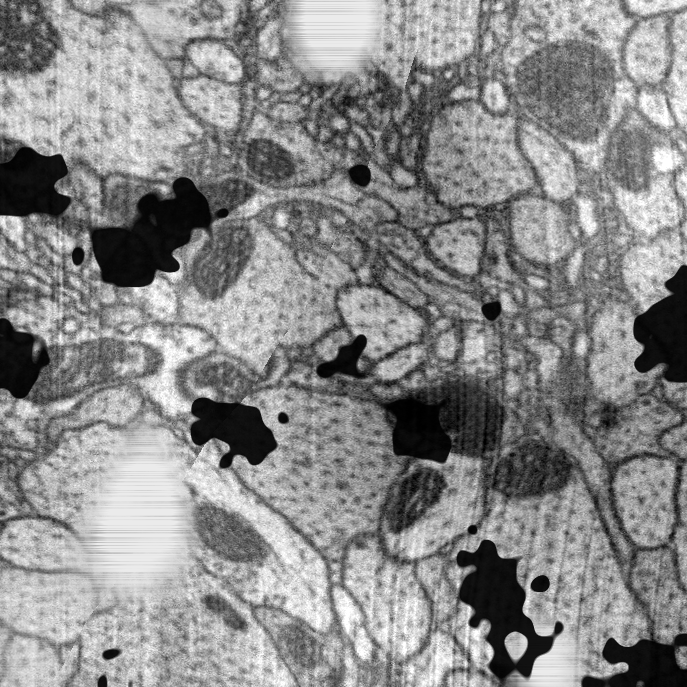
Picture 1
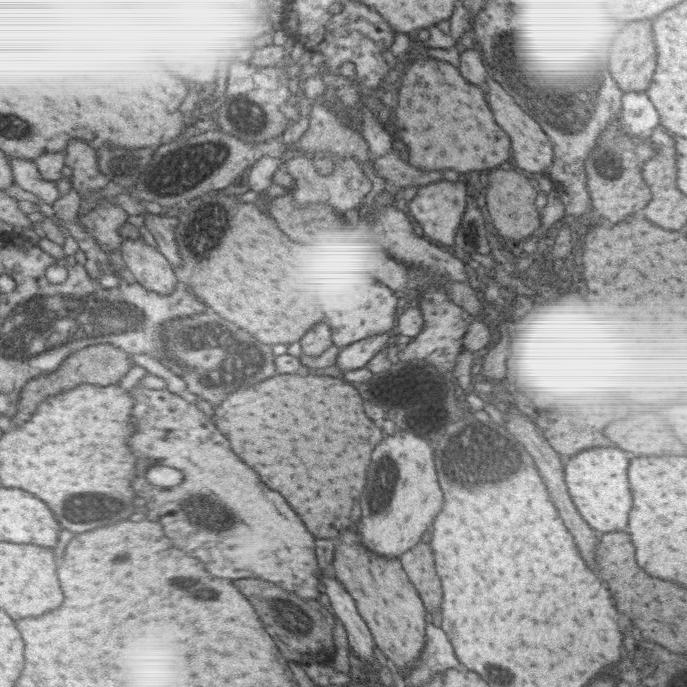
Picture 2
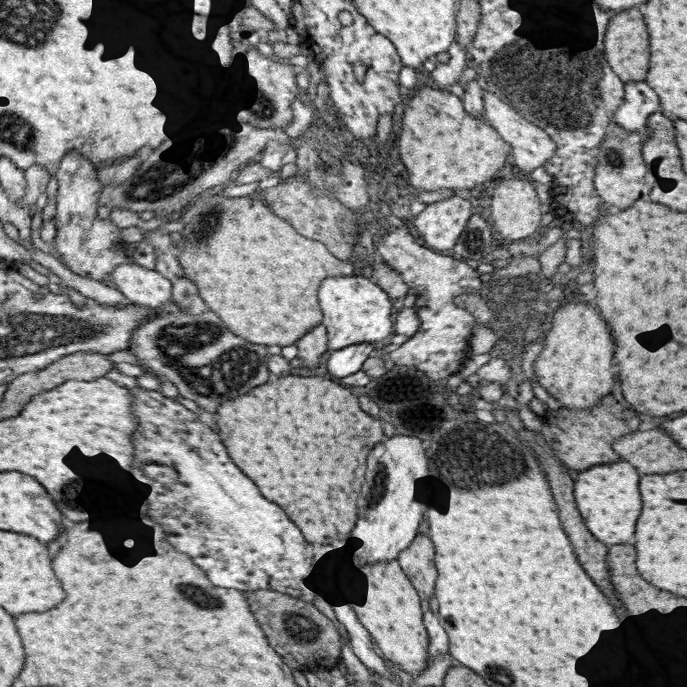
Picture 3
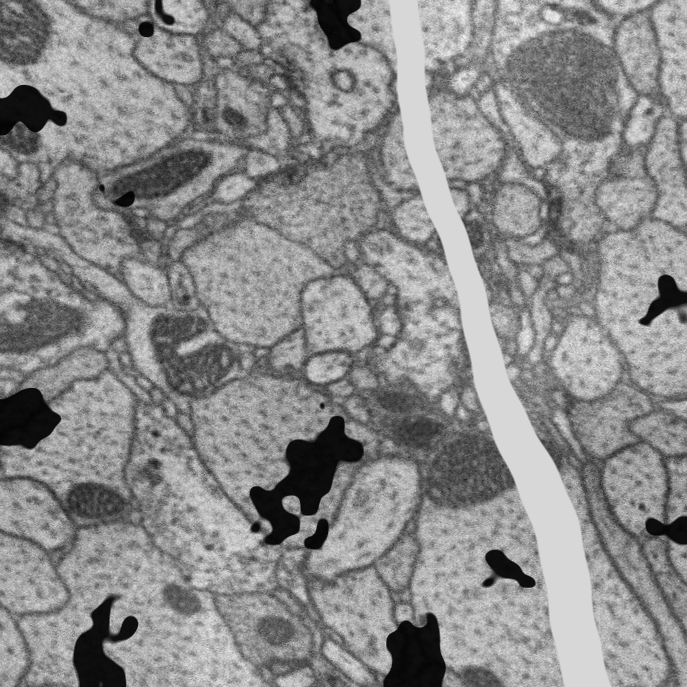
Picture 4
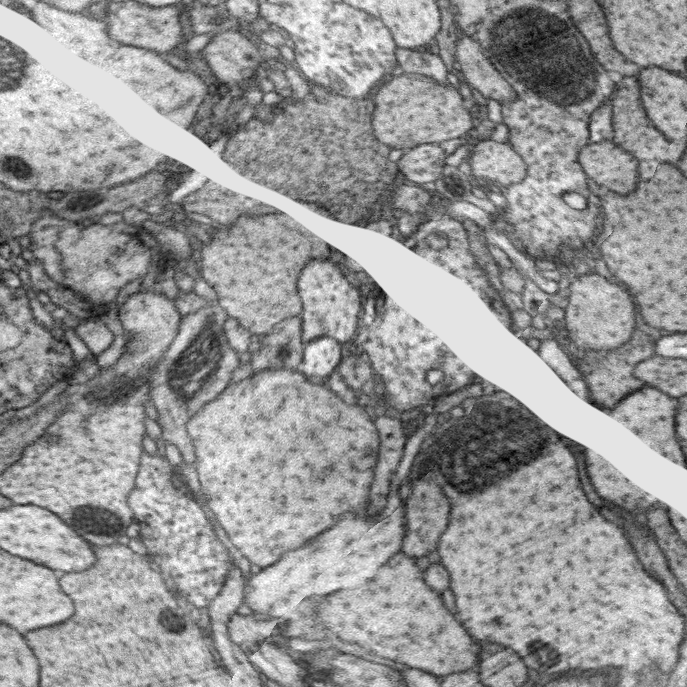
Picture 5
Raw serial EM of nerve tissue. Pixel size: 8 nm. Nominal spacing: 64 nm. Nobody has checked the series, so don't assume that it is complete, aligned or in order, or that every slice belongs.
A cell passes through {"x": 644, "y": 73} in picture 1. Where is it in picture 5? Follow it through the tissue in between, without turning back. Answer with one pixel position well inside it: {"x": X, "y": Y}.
{"x": 582, "y": 10}

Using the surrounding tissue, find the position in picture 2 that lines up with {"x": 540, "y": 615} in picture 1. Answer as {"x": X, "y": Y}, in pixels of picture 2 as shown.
{"x": 517, "y": 603}

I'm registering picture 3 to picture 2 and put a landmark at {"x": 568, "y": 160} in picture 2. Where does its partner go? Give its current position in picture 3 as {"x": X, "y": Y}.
{"x": 570, "y": 151}

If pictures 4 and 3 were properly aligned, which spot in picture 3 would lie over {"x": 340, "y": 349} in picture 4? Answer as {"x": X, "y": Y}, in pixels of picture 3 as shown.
{"x": 357, "y": 347}

